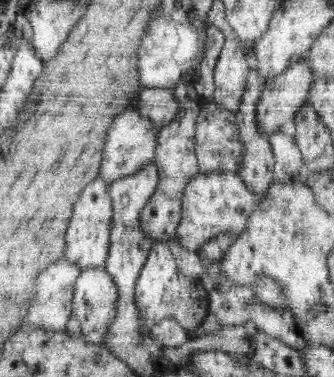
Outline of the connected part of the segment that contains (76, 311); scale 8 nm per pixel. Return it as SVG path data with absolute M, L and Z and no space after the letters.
M98 267L81 270L75 283L72 315L79 321L81 334L88 343L104 344L102 338L115 318L117 299L118 290L105 268Z

